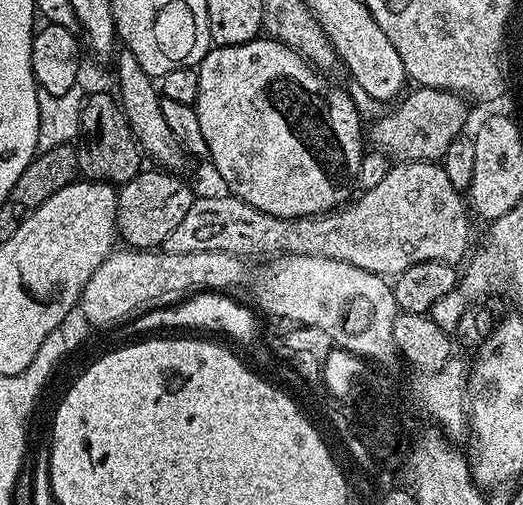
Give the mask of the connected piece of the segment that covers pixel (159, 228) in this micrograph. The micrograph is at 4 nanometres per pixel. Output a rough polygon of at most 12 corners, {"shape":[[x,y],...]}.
{"shape":[[142,169],[116,193],[116,230],[156,249],[194,192],[168,169]]}

